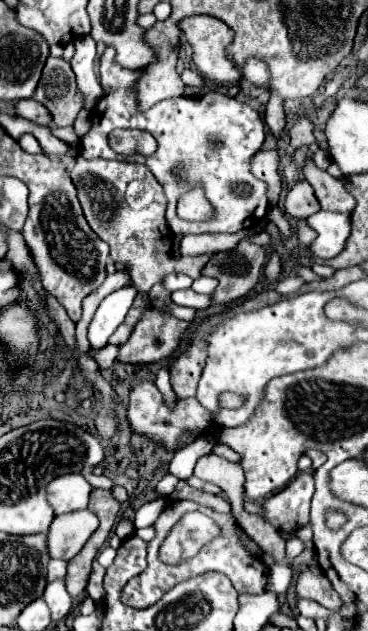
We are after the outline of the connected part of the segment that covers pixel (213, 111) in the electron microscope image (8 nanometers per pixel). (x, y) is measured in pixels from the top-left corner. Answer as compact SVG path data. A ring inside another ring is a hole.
M107 48L101 56L101 84L103 88L109 88L111 92L105 96L107 108L93 110L91 132L81 140L81 154L85 158L107 158L107 160L125 160L125 162L141 162L145 164L155 180L163 186L167 196L167 224L175 234L235 234L247 226L251 226L249 220L253 220L253 212L259 208L261 218L267 212L267 186L253 178L249 172L249 160L251 156L261 148L265 140L263 132L263 120L249 104L221 96L217 92L199 96L199 98L169 98L163 100L149 110L139 110L136 95L133 94L133 84L139 78L141 72L127 72L127 68L121 68L115 64L115 52L113 48ZM115 128L139 128L147 130L157 140L157 152L151 156L115 156L115 152L105 144L105 138ZM191 184L201 184L209 196L209 202L215 208L215 220L207 224L195 224L181 220L175 214L175 204L179 196L185 192L185 188L191 188ZM237 184L247 184L251 190L249 194L235 194Z

